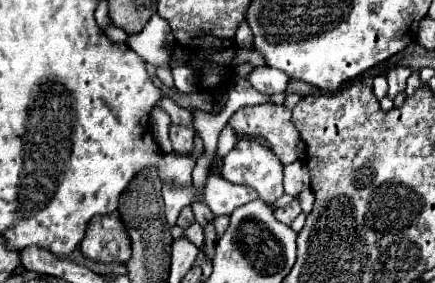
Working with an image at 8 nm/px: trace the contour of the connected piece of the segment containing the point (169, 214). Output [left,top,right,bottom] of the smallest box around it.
[162,186,196,226]

